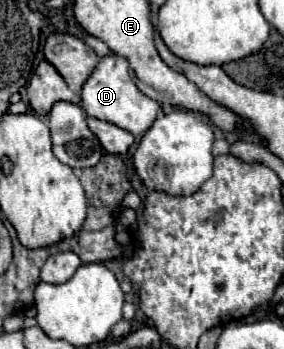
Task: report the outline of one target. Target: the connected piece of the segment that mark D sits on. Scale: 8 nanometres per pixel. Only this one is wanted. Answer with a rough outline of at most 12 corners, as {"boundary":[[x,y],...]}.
{"boundary":[[102,58],[84,84],[88,116],[140,138],[160,104],[136,88],[128,60]]}

